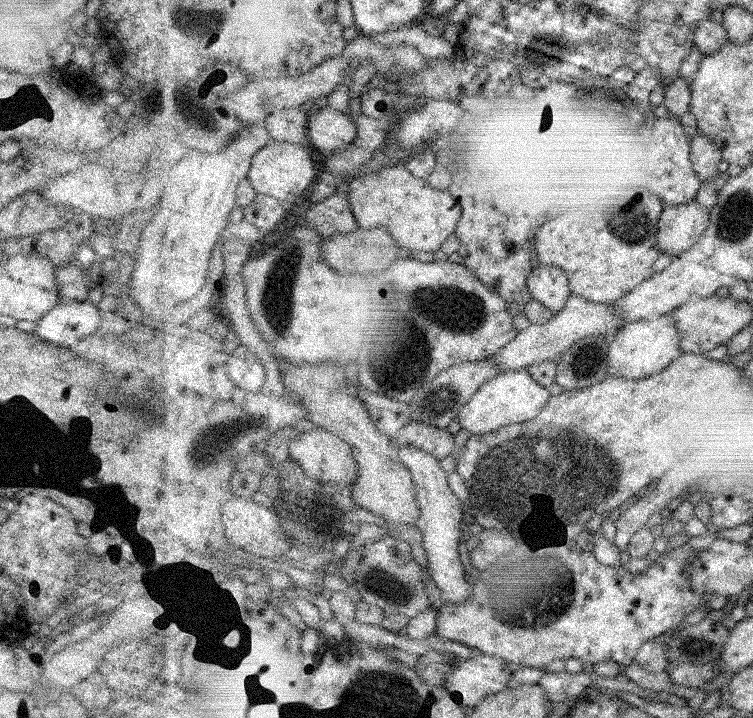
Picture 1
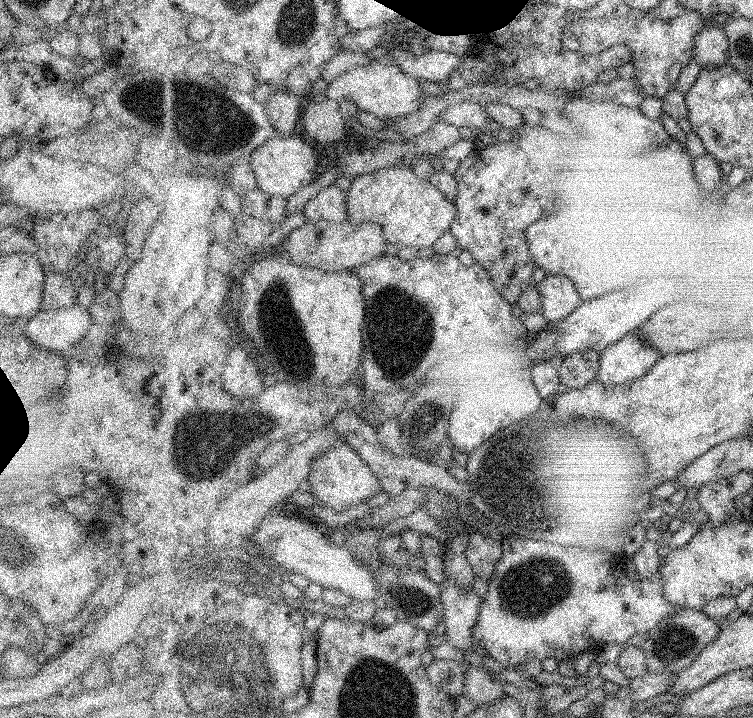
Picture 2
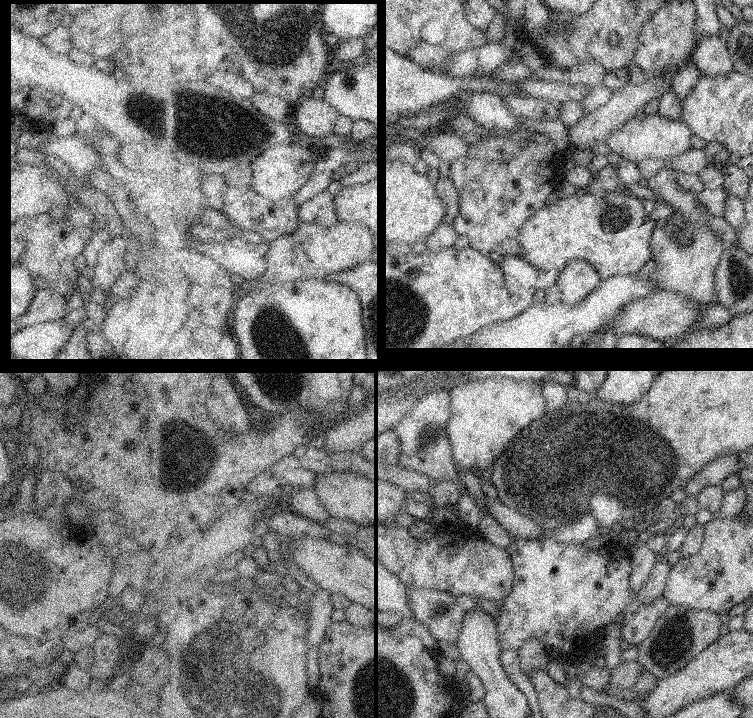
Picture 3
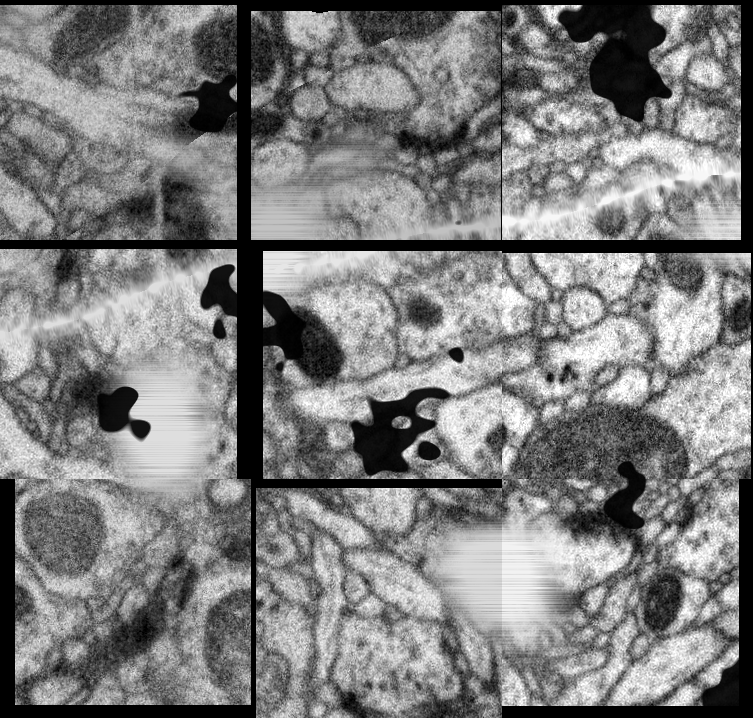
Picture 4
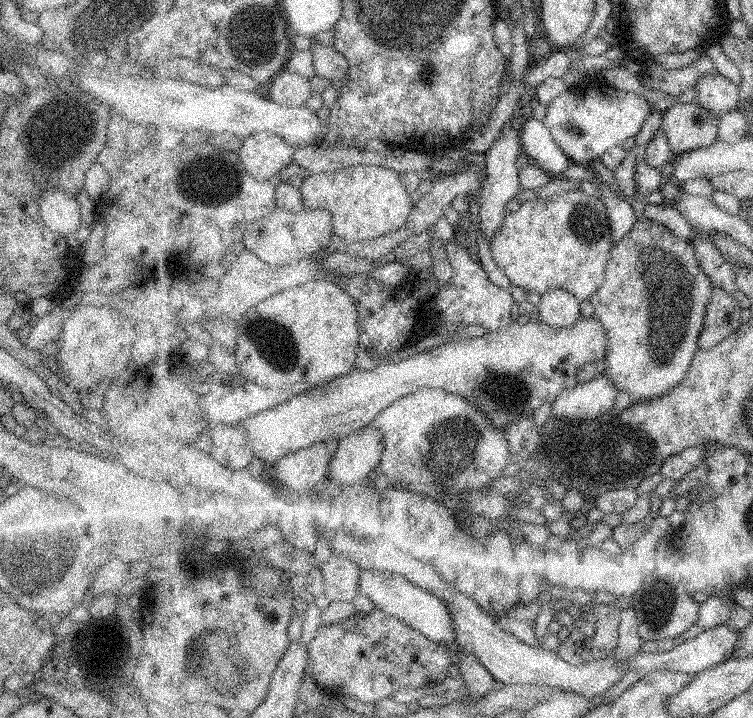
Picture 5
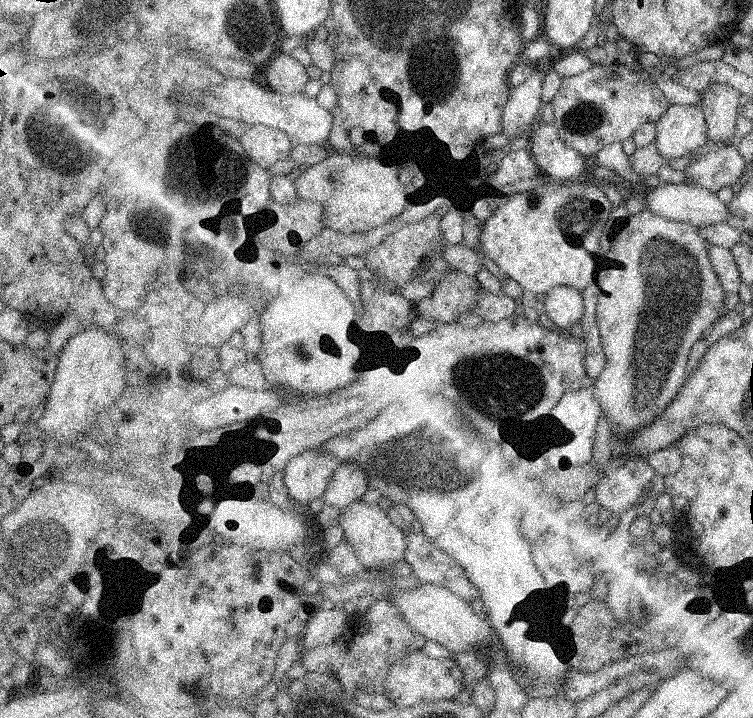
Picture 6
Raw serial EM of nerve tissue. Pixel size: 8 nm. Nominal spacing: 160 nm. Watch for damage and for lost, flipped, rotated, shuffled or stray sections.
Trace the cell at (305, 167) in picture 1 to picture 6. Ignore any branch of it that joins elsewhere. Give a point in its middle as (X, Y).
(267, 145)

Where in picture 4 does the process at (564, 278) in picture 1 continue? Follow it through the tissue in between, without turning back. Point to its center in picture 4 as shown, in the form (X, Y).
(583, 307)

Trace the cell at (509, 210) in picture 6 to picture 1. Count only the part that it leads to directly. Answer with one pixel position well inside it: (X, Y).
(608, 247)

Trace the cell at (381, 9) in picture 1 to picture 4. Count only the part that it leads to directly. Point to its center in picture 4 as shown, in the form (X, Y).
(310, 20)

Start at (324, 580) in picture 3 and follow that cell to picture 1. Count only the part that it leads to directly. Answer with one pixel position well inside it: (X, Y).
(249, 525)

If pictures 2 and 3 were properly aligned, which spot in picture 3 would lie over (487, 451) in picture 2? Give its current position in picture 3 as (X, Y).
(497, 457)

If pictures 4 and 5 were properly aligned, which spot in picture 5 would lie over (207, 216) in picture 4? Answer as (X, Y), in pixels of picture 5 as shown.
(209, 217)

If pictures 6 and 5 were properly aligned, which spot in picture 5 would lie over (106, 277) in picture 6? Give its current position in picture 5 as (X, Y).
(93, 272)

